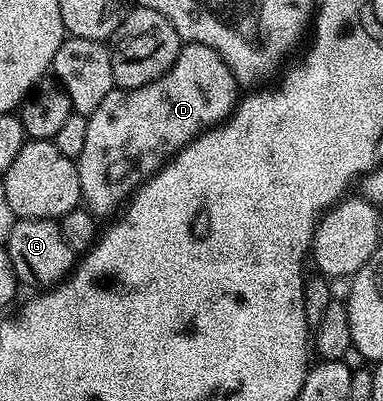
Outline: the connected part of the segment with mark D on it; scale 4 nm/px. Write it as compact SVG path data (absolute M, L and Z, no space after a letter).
M185 43L175 63L159 79L134 89L114 87L97 110L88 114L83 155L75 158L84 204L97 215L109 213L112 209L120 210L130 194L140 189L162 165L176 157L205 130L221 124L232 114L239 100L237 85L239 78L229 70L227 63L214 49L206 45Z

